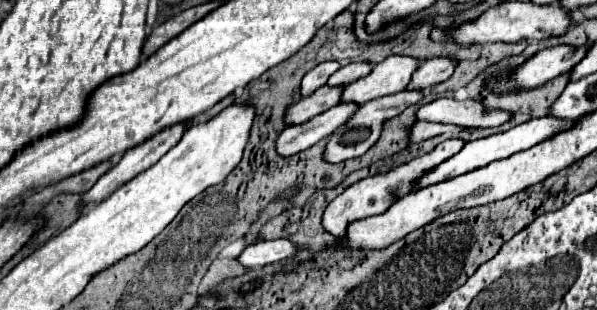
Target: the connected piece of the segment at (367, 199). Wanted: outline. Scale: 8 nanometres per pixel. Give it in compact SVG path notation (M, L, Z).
M448 138L442 144L438 144L432 152L428 152L428 154L424 154L420 158L414 158L404 166L398 166L398 168L394 168L394 170L390 170L386 174L368 176L368 178L352 184L350 188L346 188L338 198L334 198L328 204L328 208L324 212L324 218L322 218L324 230L334 234L334 236L338 236L338 238L342 238L346 234L346 230L348 230L348 224L352 224L356 220L362 220L362 218L368 218L368 216L382 214L384 210L388 210L388 206L392 206L392 202L396 202L396 198L402 198L402 196L406 196L410 192L416 192L418 190L418 186L416 186L418 178L424 176L428 170L434 170L440 162L452 158L456 152L462 150L462 146L464 146L462 140Z

